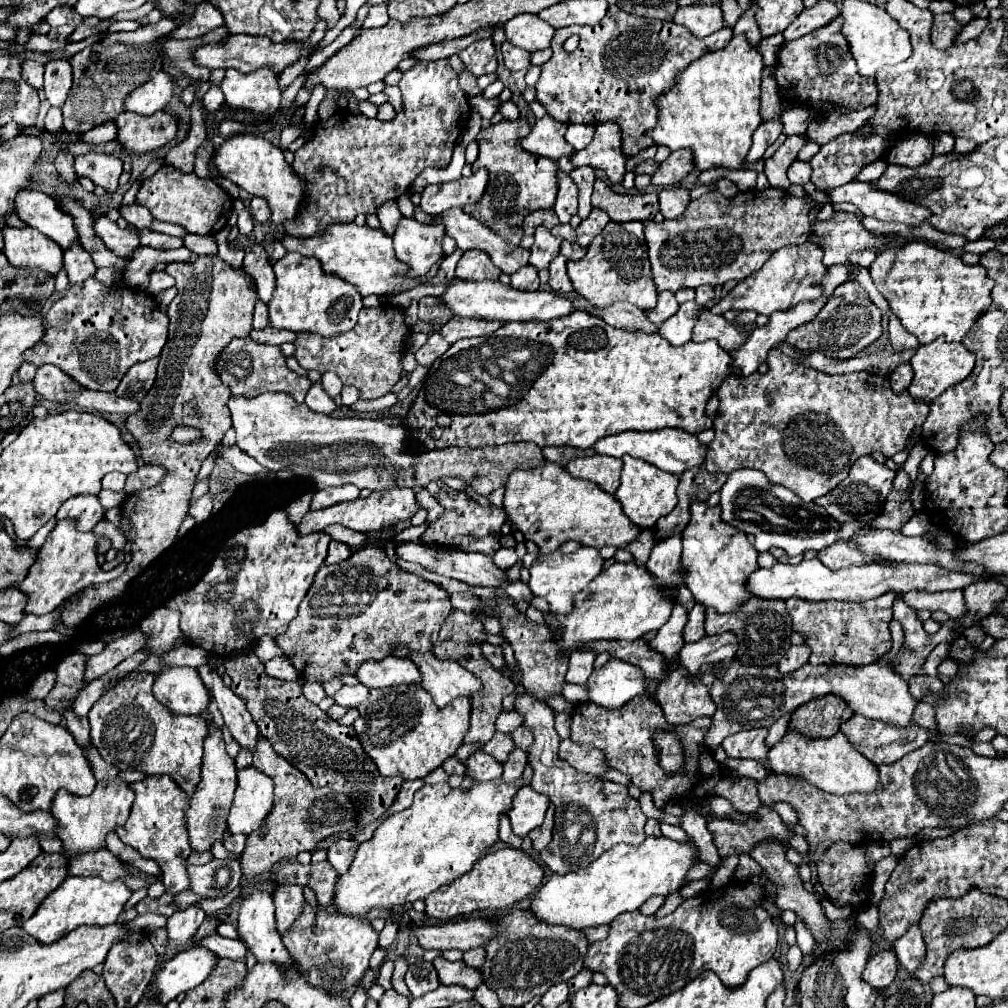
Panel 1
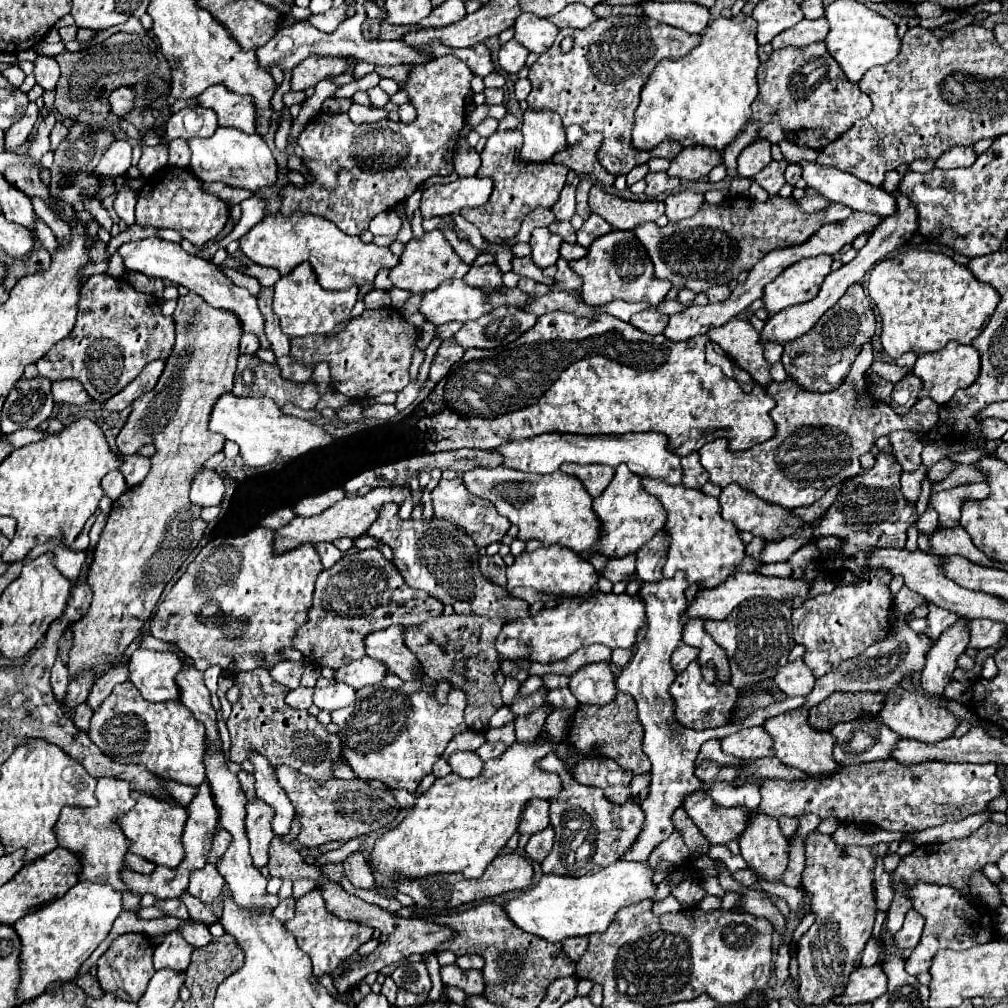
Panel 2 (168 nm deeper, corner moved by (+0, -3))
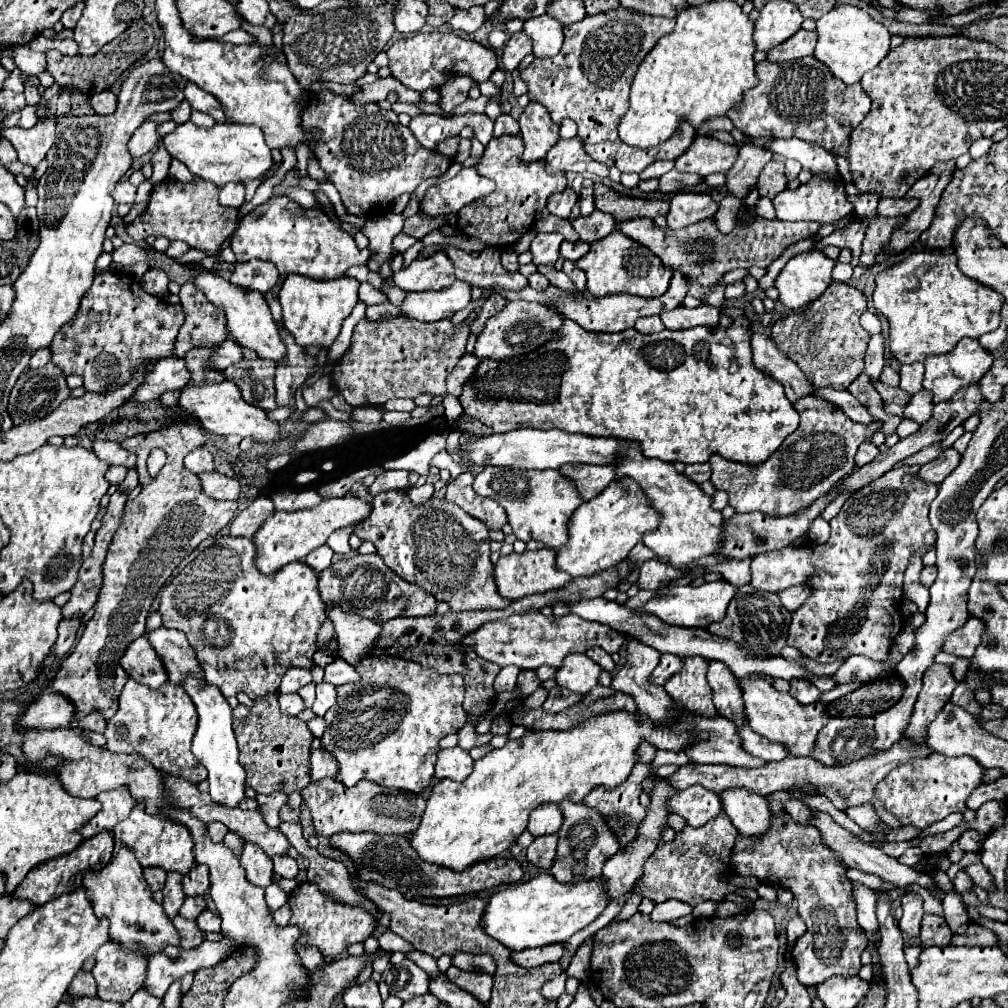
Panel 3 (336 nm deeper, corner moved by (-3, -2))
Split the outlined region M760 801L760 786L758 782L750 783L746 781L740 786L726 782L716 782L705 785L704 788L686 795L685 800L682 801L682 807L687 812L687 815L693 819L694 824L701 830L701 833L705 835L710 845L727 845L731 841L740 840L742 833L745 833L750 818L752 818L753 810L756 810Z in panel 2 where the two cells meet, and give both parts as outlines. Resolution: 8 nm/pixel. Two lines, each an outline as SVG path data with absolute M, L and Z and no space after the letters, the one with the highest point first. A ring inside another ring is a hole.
M746 781L740 786L716 782L705 785L705 788L708 795L713 798L714 803L722 807L740 807L753 812L761 801L758 782L750 783Z
M705 787L686 795L682 807L710 845L727 845L740 840L752 818L748 809L717 805Z

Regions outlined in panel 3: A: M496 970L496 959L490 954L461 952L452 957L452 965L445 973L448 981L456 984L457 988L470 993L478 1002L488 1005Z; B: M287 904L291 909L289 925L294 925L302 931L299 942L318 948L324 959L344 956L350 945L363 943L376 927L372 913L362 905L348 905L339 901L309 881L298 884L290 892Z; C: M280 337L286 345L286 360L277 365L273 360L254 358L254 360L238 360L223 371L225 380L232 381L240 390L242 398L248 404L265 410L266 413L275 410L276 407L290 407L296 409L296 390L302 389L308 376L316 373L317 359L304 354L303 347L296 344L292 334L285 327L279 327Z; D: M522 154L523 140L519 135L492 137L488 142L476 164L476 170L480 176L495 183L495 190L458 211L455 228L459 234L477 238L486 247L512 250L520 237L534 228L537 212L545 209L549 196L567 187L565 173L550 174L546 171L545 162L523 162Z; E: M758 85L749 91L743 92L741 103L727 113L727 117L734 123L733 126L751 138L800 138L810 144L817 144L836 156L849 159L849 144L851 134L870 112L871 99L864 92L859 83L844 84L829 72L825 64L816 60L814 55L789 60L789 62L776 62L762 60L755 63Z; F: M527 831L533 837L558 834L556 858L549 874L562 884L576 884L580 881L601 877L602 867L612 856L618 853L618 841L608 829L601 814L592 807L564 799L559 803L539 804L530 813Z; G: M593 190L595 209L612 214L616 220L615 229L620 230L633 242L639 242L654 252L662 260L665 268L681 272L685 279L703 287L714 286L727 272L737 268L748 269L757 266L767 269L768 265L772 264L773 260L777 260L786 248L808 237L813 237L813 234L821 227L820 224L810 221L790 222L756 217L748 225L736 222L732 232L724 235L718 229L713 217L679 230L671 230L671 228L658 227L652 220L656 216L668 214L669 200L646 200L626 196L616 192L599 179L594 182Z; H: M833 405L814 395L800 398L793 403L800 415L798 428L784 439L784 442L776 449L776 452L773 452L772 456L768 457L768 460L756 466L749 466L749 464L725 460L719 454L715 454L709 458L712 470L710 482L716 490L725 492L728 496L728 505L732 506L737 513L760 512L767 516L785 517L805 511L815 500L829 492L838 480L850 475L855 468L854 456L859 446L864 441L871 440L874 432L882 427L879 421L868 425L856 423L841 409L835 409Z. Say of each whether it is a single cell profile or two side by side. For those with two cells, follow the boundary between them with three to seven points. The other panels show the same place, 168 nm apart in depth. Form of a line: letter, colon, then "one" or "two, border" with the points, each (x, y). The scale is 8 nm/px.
A: two, border (452, 965), (464, 971), (479, 971), (492, 976)
B: one
C: two, border (277, 365), (274, 373), (275, 404), (277, 406)
D: one
E: one
F: two, border (559, 803), (558, 807), (563, 821), (557, 833)
G: two, border (651, 219), (649, 217), (635, 217), (616, 223)
H: one

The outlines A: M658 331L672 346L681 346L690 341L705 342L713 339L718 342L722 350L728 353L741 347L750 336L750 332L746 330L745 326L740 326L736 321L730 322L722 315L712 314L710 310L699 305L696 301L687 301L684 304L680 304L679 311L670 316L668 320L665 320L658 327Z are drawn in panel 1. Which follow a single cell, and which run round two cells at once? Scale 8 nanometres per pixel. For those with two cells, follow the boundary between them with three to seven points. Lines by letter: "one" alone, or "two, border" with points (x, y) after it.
A: two, border (705, 308), (697, 316), (691, 330), (692, 340)

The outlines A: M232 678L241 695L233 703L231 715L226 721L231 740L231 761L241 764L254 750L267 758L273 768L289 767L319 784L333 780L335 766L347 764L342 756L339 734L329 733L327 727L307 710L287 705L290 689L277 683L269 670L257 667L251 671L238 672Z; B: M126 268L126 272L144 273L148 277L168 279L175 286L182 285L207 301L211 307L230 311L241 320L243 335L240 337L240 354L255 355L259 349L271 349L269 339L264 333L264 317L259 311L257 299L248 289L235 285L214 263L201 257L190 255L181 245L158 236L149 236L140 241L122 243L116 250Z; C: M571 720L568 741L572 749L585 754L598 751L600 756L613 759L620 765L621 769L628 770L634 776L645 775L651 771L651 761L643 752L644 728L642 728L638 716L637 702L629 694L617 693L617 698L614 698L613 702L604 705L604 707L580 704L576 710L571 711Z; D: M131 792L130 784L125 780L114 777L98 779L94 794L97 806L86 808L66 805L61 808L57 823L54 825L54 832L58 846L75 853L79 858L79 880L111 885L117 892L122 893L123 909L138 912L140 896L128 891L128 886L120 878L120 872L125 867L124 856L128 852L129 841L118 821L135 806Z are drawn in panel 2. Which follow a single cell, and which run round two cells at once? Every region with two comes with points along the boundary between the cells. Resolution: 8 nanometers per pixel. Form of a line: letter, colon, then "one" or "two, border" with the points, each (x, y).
A: one
B: two, border (244, 332), (252, 332), (256, 335), (259, 339), (260, 347)
C: one
D: one

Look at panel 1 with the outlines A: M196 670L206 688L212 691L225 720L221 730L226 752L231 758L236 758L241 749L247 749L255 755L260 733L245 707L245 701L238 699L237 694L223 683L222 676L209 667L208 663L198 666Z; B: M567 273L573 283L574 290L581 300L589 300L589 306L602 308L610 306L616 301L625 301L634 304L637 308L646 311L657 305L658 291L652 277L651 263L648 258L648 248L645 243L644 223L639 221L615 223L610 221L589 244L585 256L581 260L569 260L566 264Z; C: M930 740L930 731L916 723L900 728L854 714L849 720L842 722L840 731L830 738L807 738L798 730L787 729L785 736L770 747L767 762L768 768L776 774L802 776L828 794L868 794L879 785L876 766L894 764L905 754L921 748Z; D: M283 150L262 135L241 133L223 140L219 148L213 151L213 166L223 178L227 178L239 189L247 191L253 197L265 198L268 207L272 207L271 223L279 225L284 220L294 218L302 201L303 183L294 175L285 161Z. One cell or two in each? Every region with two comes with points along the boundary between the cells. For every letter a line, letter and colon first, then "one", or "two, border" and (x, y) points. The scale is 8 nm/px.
A: two, border (224, 723), (231, 736), (242, 748)
B: one
C: two, border (840, 730), (850, 744), (875, 767)
D: one

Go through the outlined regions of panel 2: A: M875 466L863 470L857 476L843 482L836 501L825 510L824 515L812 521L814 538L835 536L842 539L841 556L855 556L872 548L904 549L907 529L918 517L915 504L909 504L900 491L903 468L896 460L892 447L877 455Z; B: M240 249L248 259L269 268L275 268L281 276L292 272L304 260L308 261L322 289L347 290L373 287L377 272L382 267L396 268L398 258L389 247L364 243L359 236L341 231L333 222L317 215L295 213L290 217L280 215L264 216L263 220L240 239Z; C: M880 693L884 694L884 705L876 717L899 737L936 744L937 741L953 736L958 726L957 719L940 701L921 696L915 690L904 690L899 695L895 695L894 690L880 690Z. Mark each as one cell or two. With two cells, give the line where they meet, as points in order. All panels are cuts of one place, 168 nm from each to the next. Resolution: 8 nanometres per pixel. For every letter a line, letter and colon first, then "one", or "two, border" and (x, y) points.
A: one
B: one
C: one

